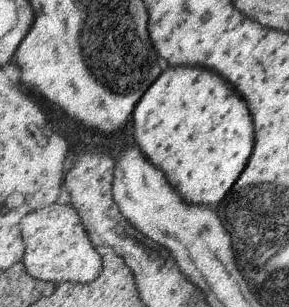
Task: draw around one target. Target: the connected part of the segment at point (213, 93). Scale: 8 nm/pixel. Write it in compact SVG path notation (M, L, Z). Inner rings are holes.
M206 69L164 71L136 109L134 129L140 149L168 173L168 181L176 183L188 203L220 201L246 169L254 145L252 115L244 99Z

